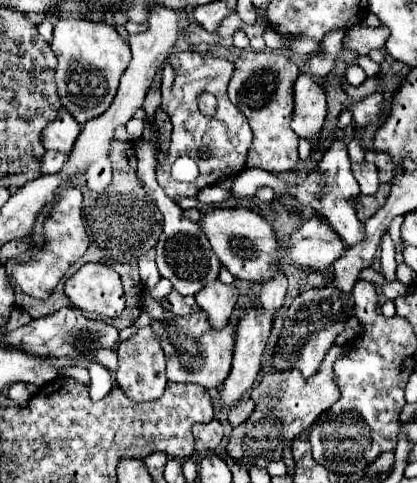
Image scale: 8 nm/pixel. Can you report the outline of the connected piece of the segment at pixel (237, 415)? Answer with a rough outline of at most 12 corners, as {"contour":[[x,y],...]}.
{"contour":[[254,400],[230,410],[230,424],[246,422],[254,412]]}

